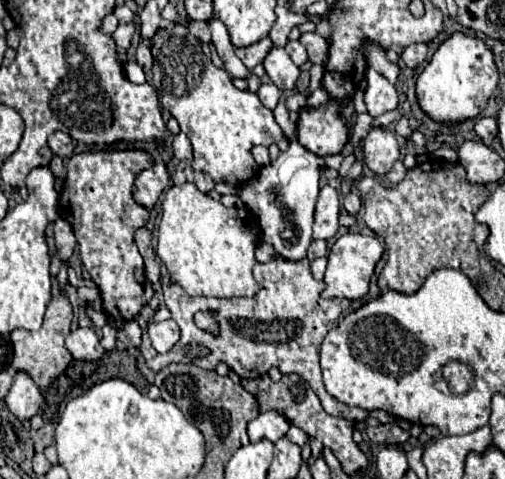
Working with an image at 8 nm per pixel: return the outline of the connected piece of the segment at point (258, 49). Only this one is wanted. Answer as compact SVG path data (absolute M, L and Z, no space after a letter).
M265 37L265 39L261 39L261 41L255 43L255 45L237 49L235 53L237 53L237 57L243 61L243 65L245 65L249 71L253 71L253 67L259 65L259 63L263 63L263 59L269 55L269 51L271 51L273 47L275 47L273 41L271 41L269 37Z

